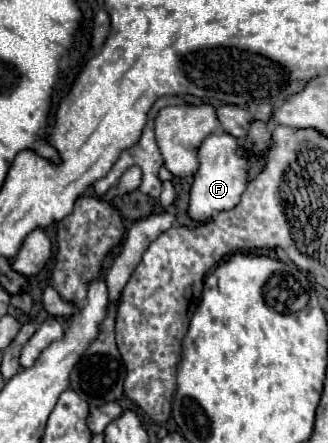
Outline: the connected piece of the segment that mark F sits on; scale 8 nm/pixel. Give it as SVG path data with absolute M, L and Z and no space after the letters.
M215 132L203 140L197 150L197 158L199 168L189 190L187 214L193 222L201 224L211 220L217 212L231 210L239 202L243 190L247 188L247 160L243 156L237 156L237 138L223 132Z

